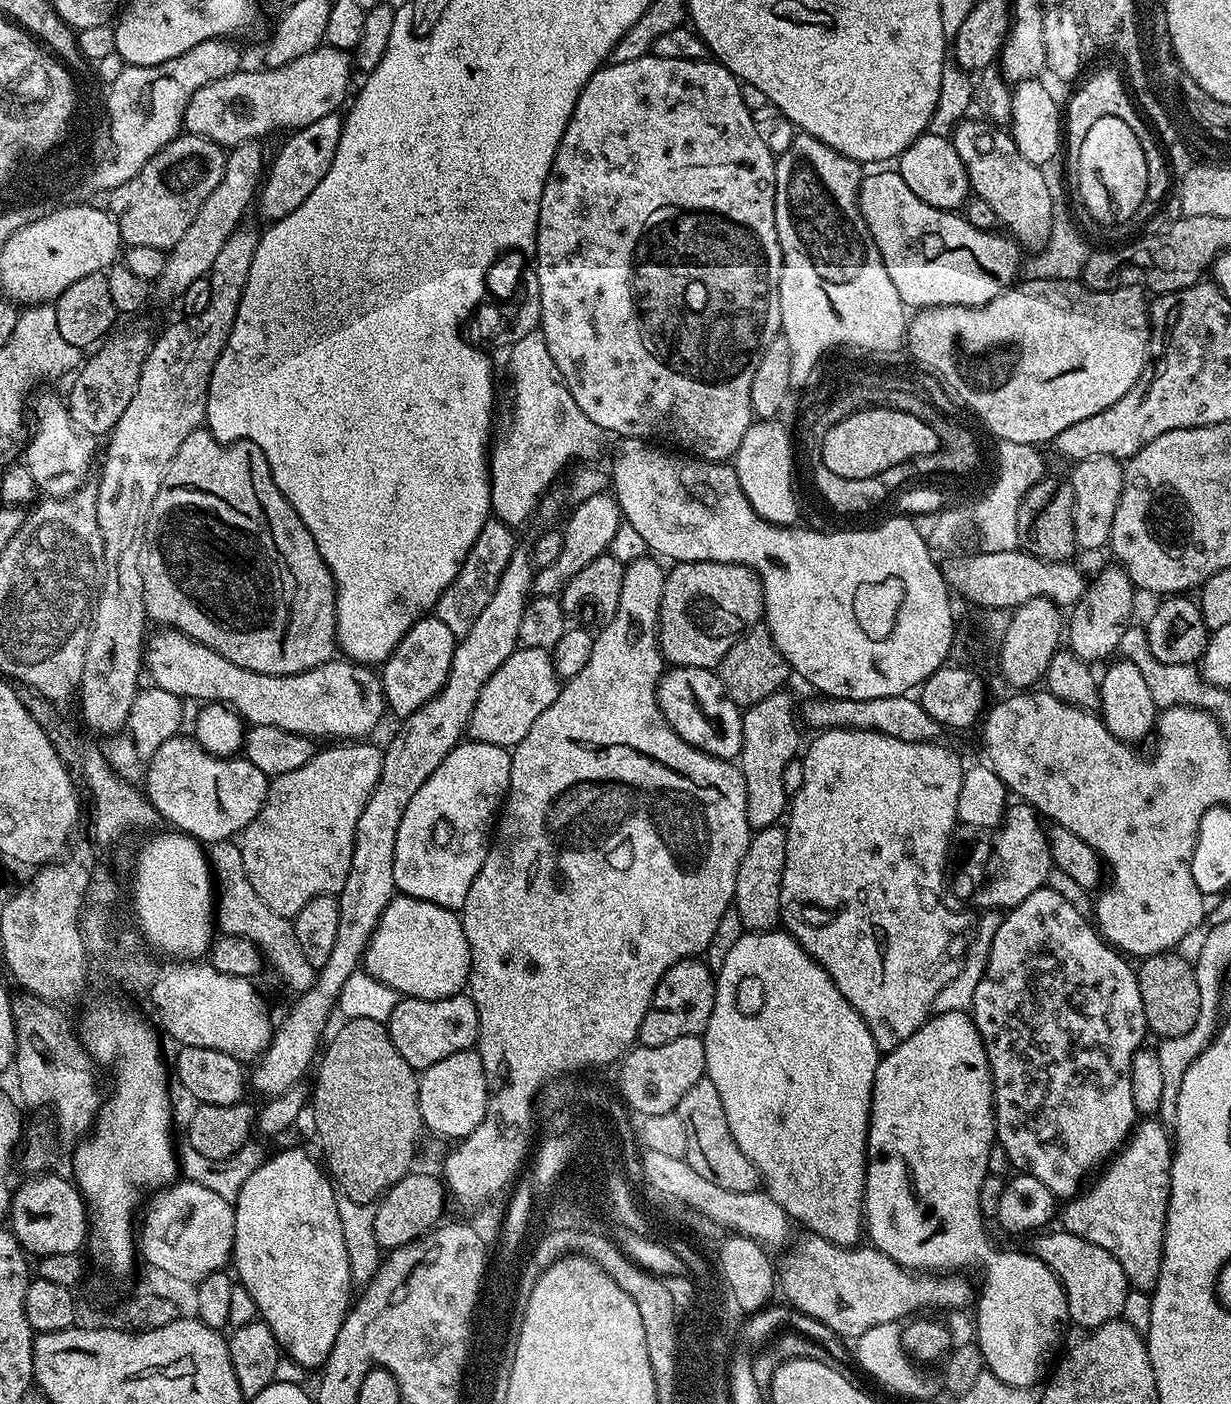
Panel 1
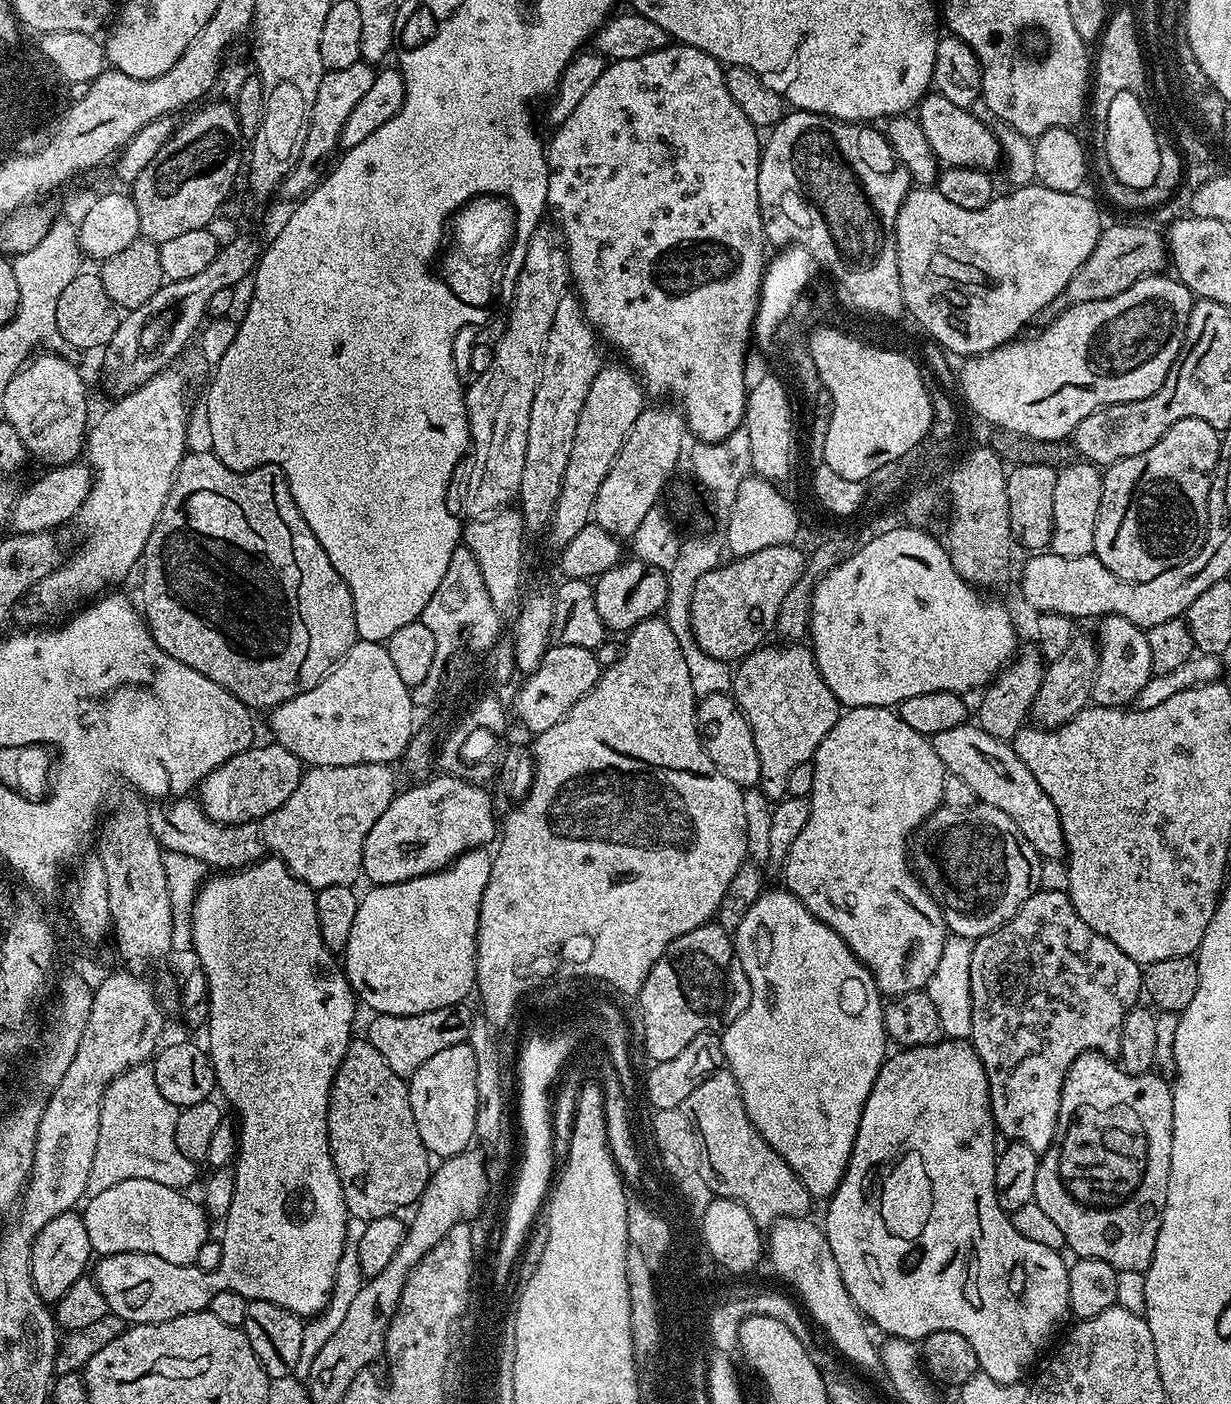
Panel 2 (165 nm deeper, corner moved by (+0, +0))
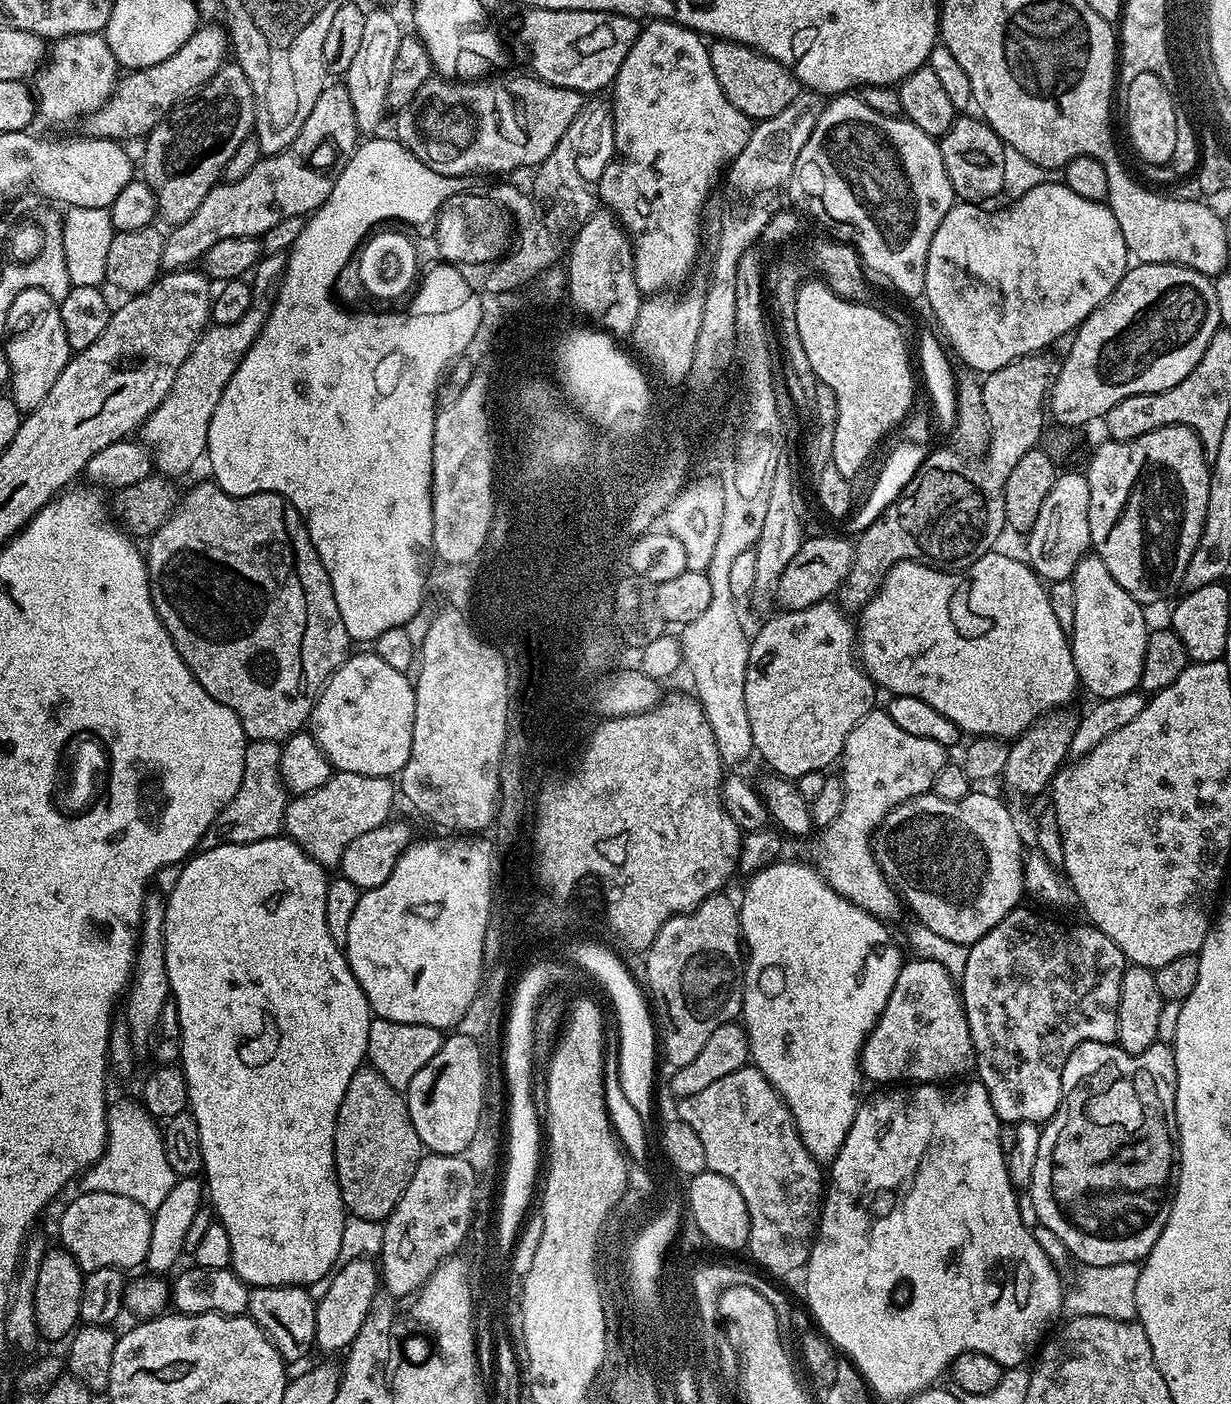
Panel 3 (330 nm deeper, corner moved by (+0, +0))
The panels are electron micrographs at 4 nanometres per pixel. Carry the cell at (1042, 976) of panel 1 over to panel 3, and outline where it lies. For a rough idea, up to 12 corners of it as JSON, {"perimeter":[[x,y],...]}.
{"perimeter":[[1025,906],[968,948],[974,1072],[1043,1125],[1116,1039],[1122,950]]}

